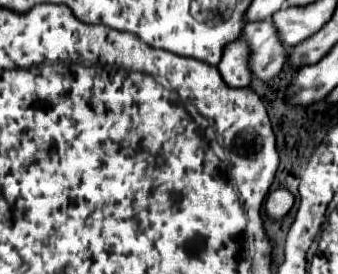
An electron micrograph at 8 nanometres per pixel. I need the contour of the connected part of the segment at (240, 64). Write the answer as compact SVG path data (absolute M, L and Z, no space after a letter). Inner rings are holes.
M234 41L226 45L218 71L222 73L222 79L230 87L248 87L252 79L248 63L250 63L250 49L246 49L244 41Z

